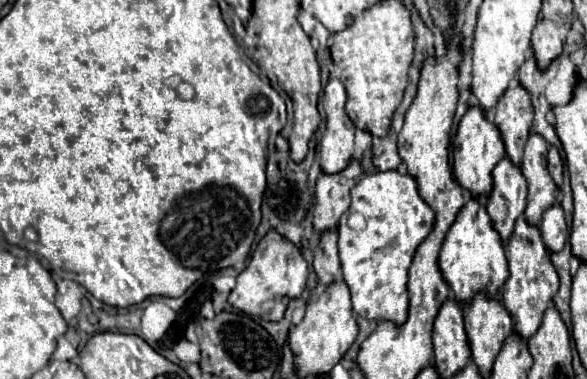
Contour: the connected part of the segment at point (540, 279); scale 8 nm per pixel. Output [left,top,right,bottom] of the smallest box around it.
[501,218,559,340]

